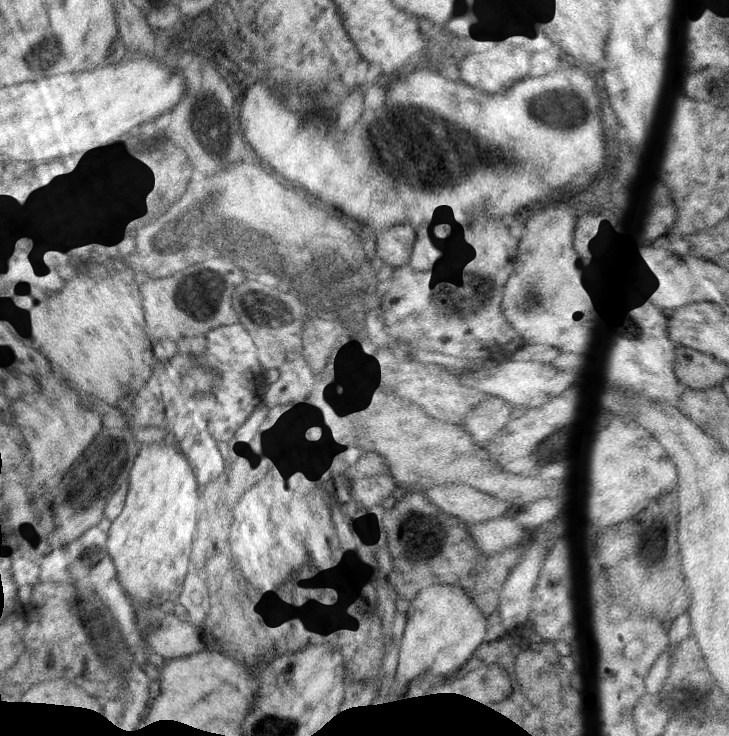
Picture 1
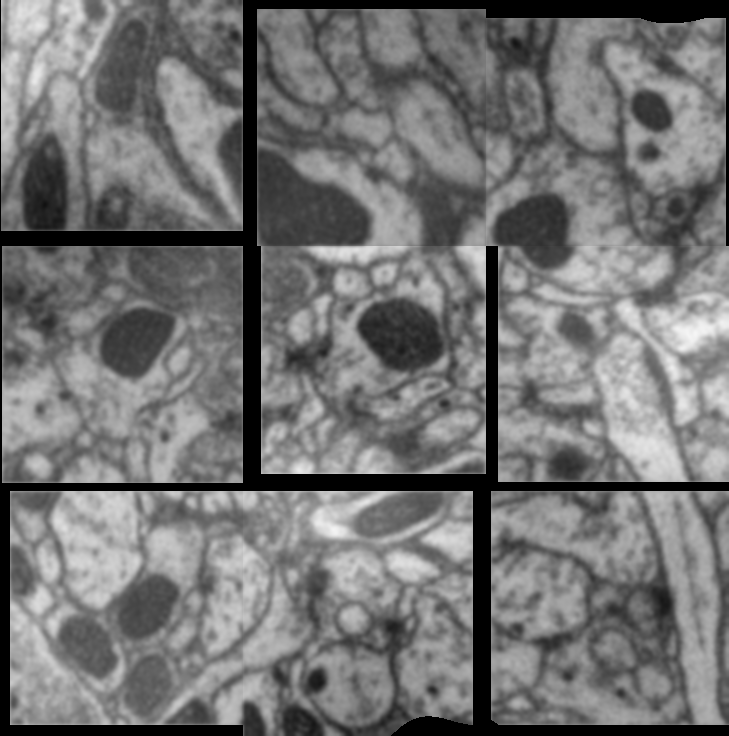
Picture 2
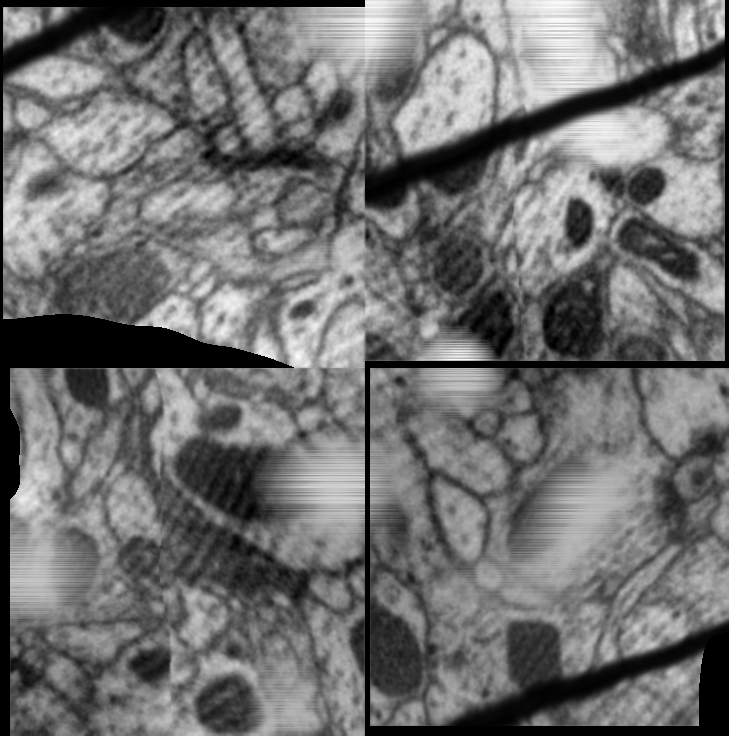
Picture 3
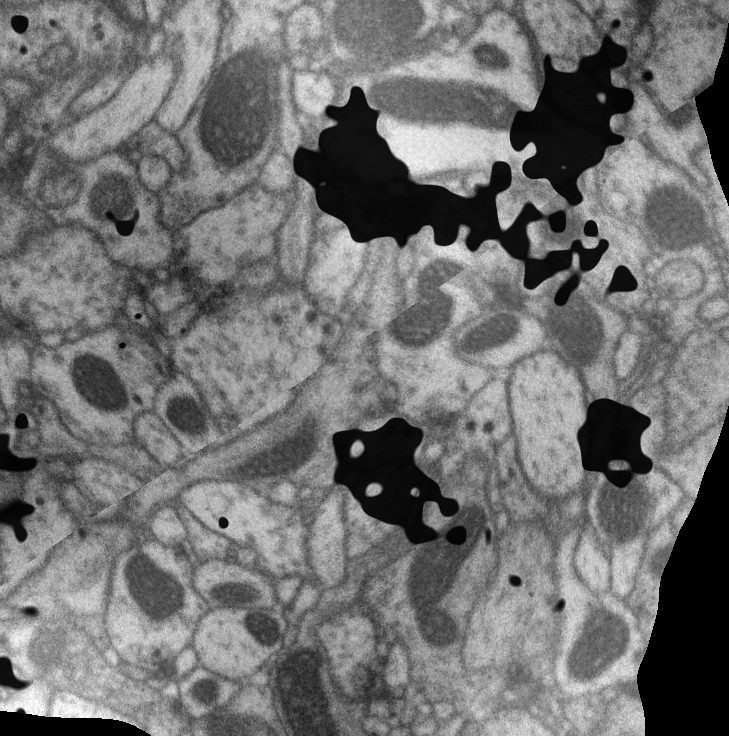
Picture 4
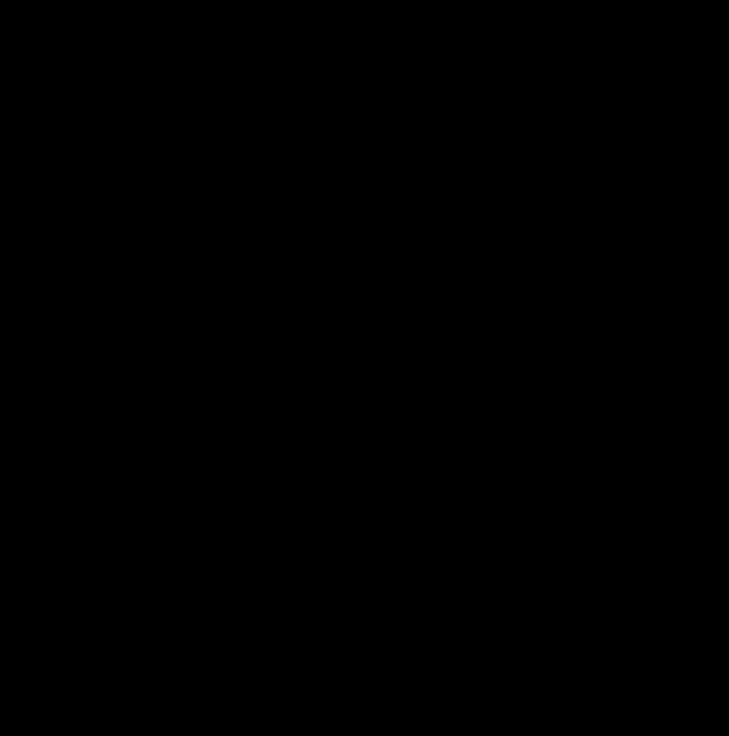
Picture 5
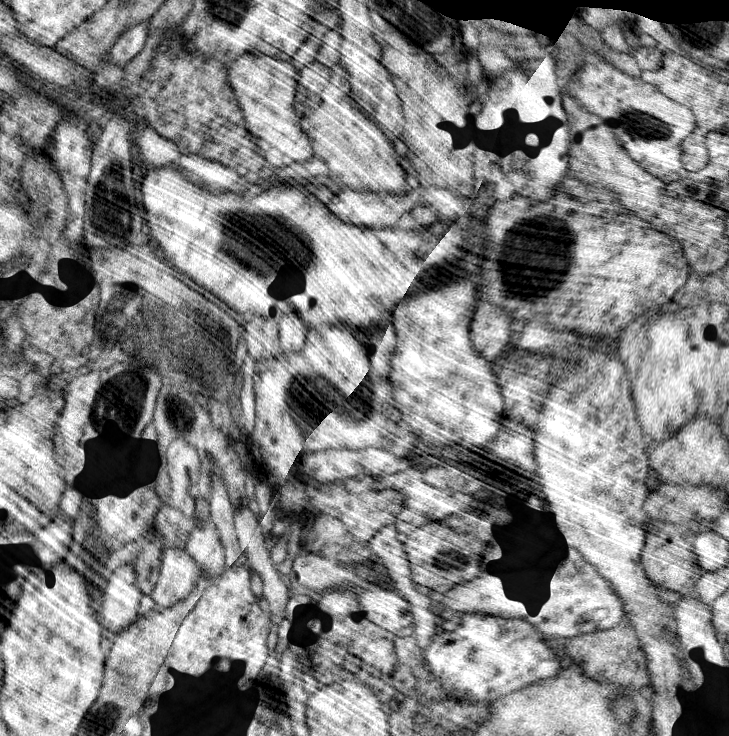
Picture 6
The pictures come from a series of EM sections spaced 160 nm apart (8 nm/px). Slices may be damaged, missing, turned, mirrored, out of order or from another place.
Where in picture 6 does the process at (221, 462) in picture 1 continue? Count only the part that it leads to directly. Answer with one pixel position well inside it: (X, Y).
(122, 599)

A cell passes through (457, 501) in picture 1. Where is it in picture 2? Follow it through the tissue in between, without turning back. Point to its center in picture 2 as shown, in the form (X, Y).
(406, 563)

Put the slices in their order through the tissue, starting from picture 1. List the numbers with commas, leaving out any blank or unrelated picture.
1, 6, 2, 3, 4

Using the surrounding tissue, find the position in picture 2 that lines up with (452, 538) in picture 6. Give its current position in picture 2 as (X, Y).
(510, 458)

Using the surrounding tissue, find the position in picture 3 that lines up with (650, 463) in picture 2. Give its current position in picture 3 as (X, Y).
(213, 28)

